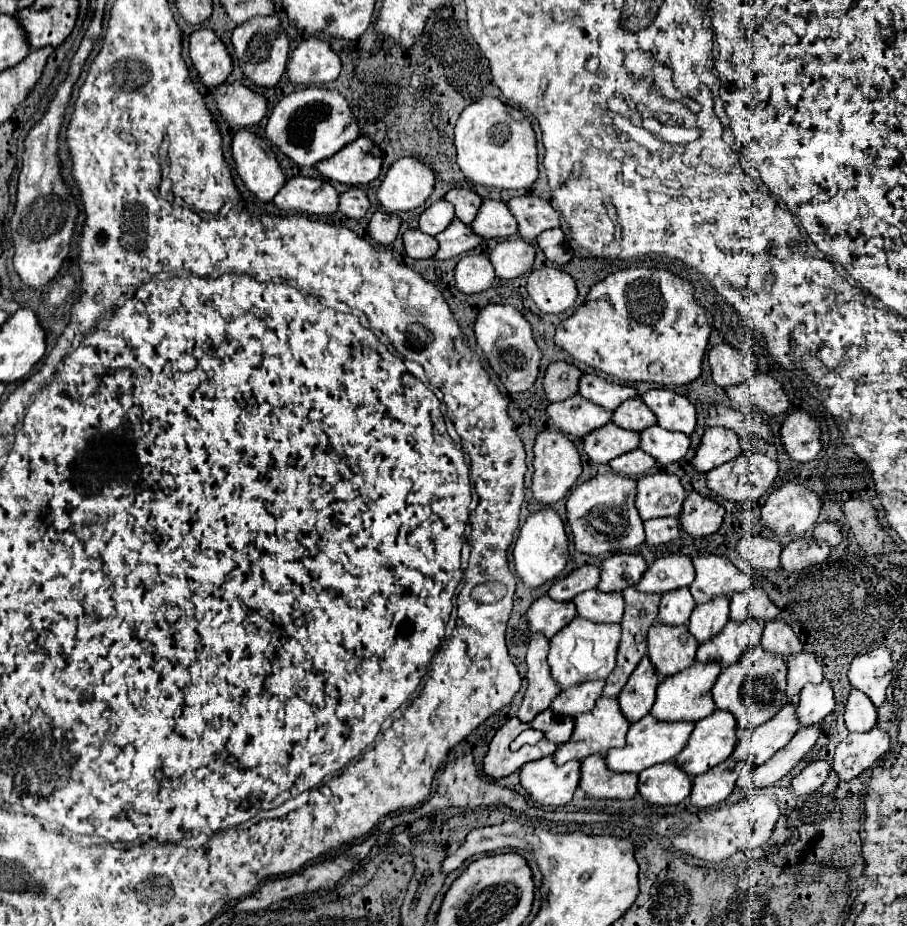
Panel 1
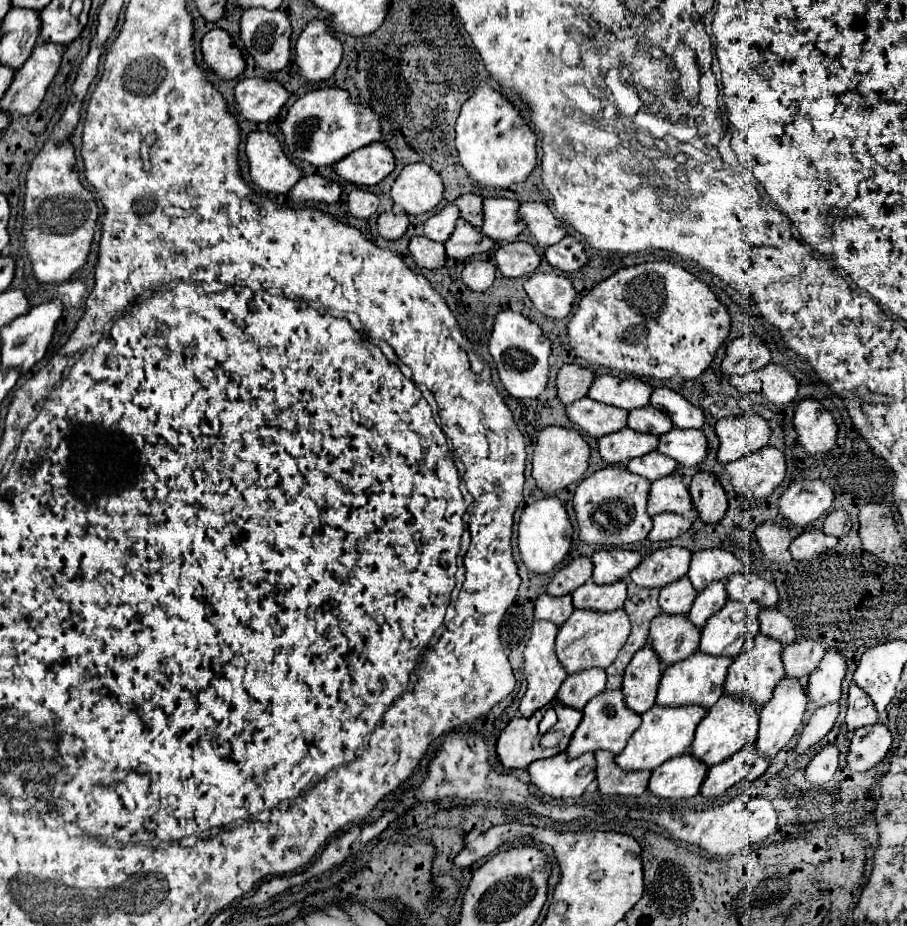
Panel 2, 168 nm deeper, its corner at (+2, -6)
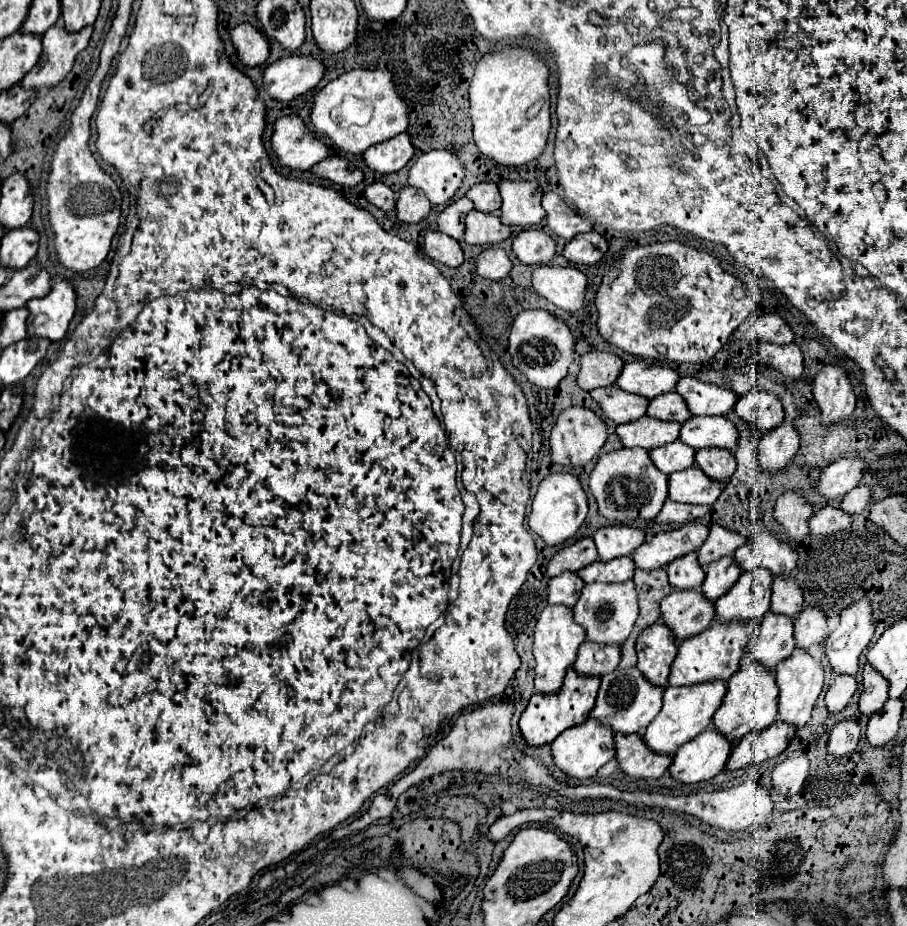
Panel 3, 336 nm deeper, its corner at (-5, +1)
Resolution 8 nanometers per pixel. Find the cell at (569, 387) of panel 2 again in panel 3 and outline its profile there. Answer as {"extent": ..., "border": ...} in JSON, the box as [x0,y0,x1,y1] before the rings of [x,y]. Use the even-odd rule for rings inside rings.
{"extent":[577,352,623,390],"border":[[[587,352],[579,360],[577,384],[583,390],[595,390],[601,386],[615,384],[623,370],[623,360],[609,352]]]}

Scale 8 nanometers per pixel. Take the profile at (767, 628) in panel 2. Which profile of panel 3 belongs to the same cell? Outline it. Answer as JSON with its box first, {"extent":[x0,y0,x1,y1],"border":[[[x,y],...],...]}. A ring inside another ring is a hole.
{"extent":[771,576,803,618],"border":[[[783,576],[773,580],[771,610],[795,618],[801,608],[803,608],[803,590],[799,588],[799,584]]]}

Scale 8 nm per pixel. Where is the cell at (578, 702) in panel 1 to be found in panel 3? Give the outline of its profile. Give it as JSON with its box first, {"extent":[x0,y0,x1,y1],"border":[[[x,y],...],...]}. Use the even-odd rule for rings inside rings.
{"extent":[573,640,621,676],"border":[[[585,640],[579,646],[577,660],[575,660],[573,668],[579,674],[605,676],[617,668],[619,658],[621,658],[621,646],[619,644],[593,644],[593,642]]]}

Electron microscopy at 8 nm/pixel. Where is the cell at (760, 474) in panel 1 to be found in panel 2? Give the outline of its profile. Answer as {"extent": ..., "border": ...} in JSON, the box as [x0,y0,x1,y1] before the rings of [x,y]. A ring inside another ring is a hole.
{"extent":[724,447,786,497],"border":[[[762,447],[760,451],[726,463],[724,471],[736,493],[752,497],[768,497],[786,475],[784,453],[774,447]]]}

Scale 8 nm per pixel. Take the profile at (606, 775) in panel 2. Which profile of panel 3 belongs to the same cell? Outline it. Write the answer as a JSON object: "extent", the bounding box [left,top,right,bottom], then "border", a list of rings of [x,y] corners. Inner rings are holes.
{"extent":[617,734,673,778],"border":[[[617,734],[617,760],[625,774],[633,778],[659,778],[667,772],[673,758],[649,750],[641,734]]]}

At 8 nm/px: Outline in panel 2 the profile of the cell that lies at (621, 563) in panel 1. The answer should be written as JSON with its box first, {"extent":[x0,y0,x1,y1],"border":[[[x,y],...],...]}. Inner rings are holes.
{"extent":[592,551,642,585],"border":[[[596,551],[592,555],[594,561],[594,583],[598,585],[612,585],[626,579],[642,561],[640,553],[636,551]]]}

